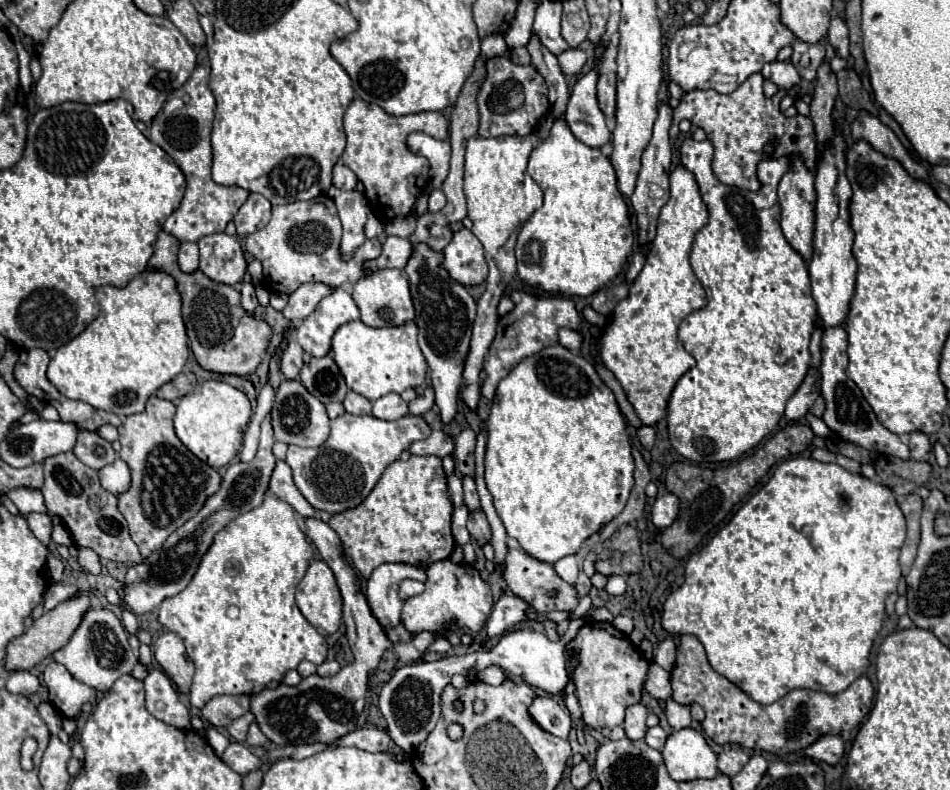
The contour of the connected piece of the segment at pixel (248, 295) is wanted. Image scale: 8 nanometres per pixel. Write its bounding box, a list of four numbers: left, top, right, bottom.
[241,283,257,315]

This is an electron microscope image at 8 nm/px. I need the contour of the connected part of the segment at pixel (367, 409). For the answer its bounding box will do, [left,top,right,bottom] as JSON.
[343,391,371,415]

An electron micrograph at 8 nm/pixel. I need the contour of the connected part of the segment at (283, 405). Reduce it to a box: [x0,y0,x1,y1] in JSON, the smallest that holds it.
[271,379,329,447]

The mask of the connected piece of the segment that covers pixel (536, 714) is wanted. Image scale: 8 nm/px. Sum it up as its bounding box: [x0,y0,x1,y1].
[529,695,571,739]

